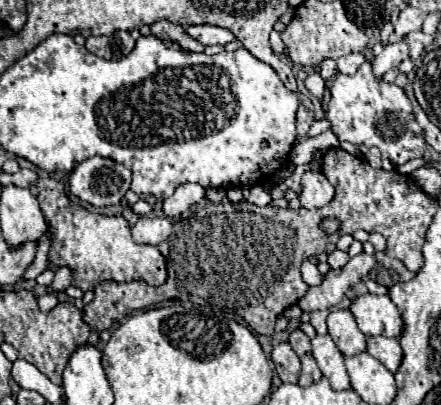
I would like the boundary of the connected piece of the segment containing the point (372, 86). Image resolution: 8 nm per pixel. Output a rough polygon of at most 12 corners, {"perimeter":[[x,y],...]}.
{"perimeter":[[366,60],[336,74],[326,120],[340,142],[394,166],[424,154],[424,130]]}

